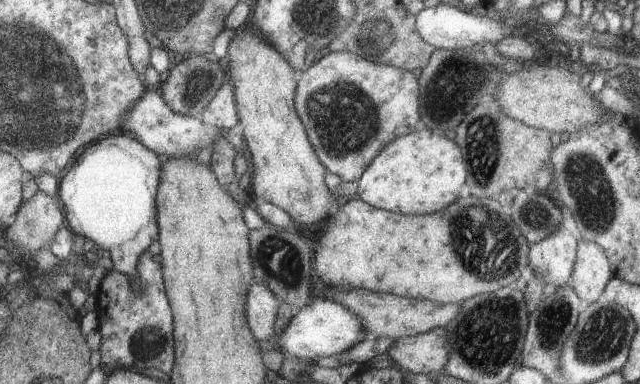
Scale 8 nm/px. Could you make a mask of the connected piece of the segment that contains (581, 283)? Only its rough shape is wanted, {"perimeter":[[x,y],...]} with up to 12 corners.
{"perimeter":[[581,235],[571,283],[583,303],[603,299],[613,279],[605,251]]}

